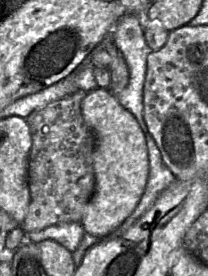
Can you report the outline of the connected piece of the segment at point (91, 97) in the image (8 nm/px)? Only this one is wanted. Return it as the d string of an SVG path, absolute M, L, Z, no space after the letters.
M96 88L85 93L81 112L95 139L95 189L80 224L85 233L104 237L119 228L132 214L145 190L149 175L146 139L136 118L119 103L109 89Z

